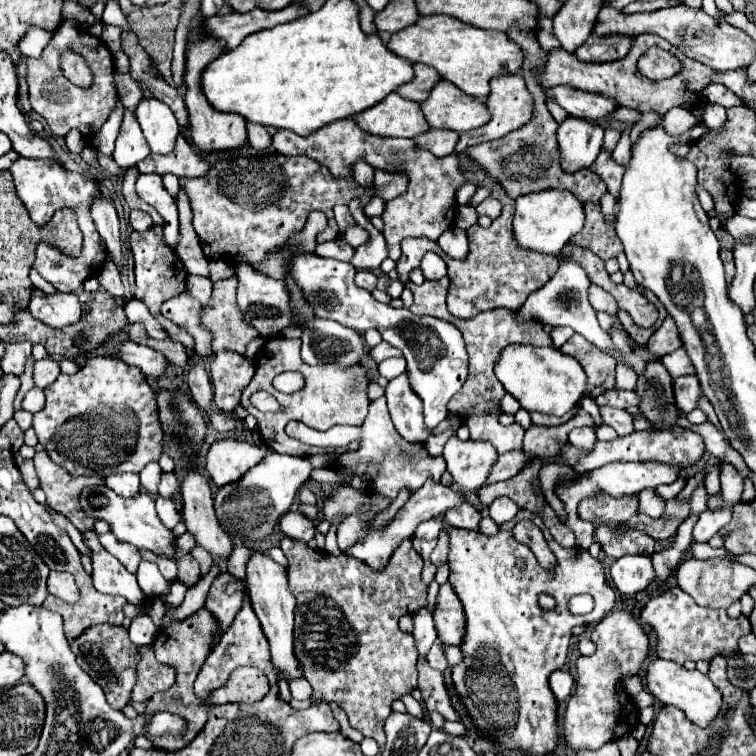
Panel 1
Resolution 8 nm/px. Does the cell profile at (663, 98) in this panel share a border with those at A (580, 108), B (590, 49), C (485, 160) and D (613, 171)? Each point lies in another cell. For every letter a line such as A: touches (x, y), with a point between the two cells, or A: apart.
A: touches (585, 90)
B: touches (602, 62)
C: touches (538, 70)
D: apart

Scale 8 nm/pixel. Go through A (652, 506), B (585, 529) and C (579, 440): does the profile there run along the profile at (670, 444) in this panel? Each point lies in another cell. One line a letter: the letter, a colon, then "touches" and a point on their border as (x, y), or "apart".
A: apart
B: touches (637, 461)
C: touches (581, 451)

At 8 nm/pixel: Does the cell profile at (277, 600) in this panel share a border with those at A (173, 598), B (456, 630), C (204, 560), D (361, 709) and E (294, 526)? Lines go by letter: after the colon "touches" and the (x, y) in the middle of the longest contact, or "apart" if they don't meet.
A: apart
B: apart
C: apart
D: touches (293, 622)
E: apart

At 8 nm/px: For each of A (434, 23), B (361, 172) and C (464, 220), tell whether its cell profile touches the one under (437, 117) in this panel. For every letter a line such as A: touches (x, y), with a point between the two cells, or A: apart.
A: touches (462, 91)
B: apart
C: apart

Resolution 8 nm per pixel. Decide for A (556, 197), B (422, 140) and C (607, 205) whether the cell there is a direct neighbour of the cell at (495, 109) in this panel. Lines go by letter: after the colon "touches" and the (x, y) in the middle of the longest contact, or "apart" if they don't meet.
A: apart
B: touches (456, 143)
C: apart

